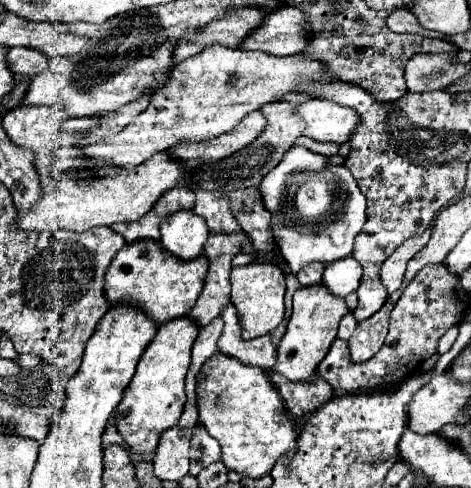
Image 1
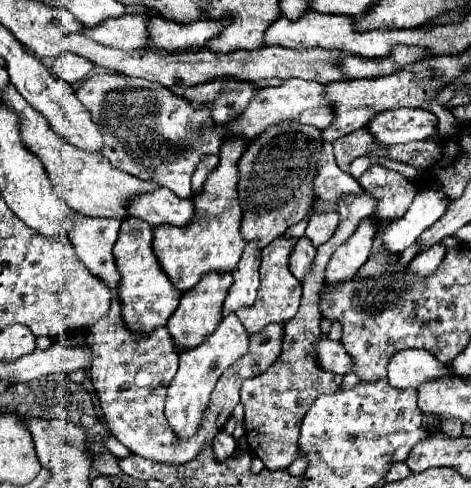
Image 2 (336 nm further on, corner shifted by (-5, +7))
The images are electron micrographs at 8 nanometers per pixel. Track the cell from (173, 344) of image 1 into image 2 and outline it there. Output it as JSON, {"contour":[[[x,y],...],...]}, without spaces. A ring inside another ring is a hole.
{"contour":[[[206,273],[190,291],[182,293],[180,305],[166,325],[178,351],[196,347],[198,343],[202,343],[206,337],[214,333],[214,329],[222,319],[222,303],[226,299],[230,285],[232,285],[232,273]]]}

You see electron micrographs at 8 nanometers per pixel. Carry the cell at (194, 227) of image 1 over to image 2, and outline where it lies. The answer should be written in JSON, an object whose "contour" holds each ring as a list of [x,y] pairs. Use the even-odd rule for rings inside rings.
{"contour":[[[166,187],[152,189],[150,193],[138,193],[138,197],[130,199],[130,205],[126,205],[128,217],[138,217],[152,227],[158,225],[176,225],[184,227],[194,217],[194,205],[192,199],[180,199],[176,193],[172,193]]]}

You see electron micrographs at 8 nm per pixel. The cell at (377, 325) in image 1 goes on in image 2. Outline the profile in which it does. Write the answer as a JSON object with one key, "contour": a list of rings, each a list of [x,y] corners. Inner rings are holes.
{"contour":[[[434,245],[428,251],[422,251],[416,259],[410,261],[410,271],[412,273],[418,273],[418,275],[434,273],[436,267],[438,267],[438,263],[442,263],[444,251],[446,251],[444,245]]]}

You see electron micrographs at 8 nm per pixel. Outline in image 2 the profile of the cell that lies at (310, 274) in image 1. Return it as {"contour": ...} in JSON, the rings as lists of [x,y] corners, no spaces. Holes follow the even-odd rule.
{"contour":[[[316,213],[316,215],[310,217],[308,229],[306,229],[306,237],[316,247],[320,247],[322,243],[326,243],[334,235],[334,231],[338,227],[338,221],[340,221],[338,213]]]}

